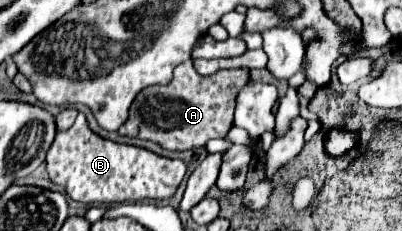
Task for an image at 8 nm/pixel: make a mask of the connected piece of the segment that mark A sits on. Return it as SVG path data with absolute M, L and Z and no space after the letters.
M186 61L182 65L176 67L174 71L174 79L168 85L152 85L142 89L132 107L130 107L130 115L128 121L120 127L120 135L128 135L128 137L138 137L144 141L154 141L160 147L168 149L168 151L186 151L186 149L196 149L196 147L204 147L206 141L210 139L218 139L224 137L232 123L234 123L234 105L236 105L236 95L238 91L246 85L248 79L248 69L224 69L214 73L212 77L200 77L194 71L192 61Z

